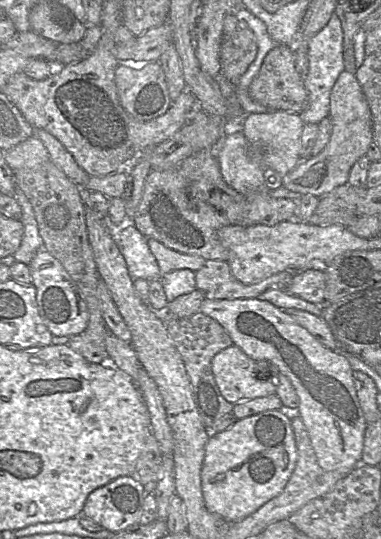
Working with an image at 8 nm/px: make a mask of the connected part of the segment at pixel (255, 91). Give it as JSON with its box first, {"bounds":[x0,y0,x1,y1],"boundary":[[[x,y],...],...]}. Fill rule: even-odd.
{"bounds":[248,44,308,114],"boundary":[[[277,44],[268,52],[248,92],[253,100],[270,111],[281,110],[300,114],[306,108],[308,96],[304,80],[296,70],[294,53],[289,46]]]}

